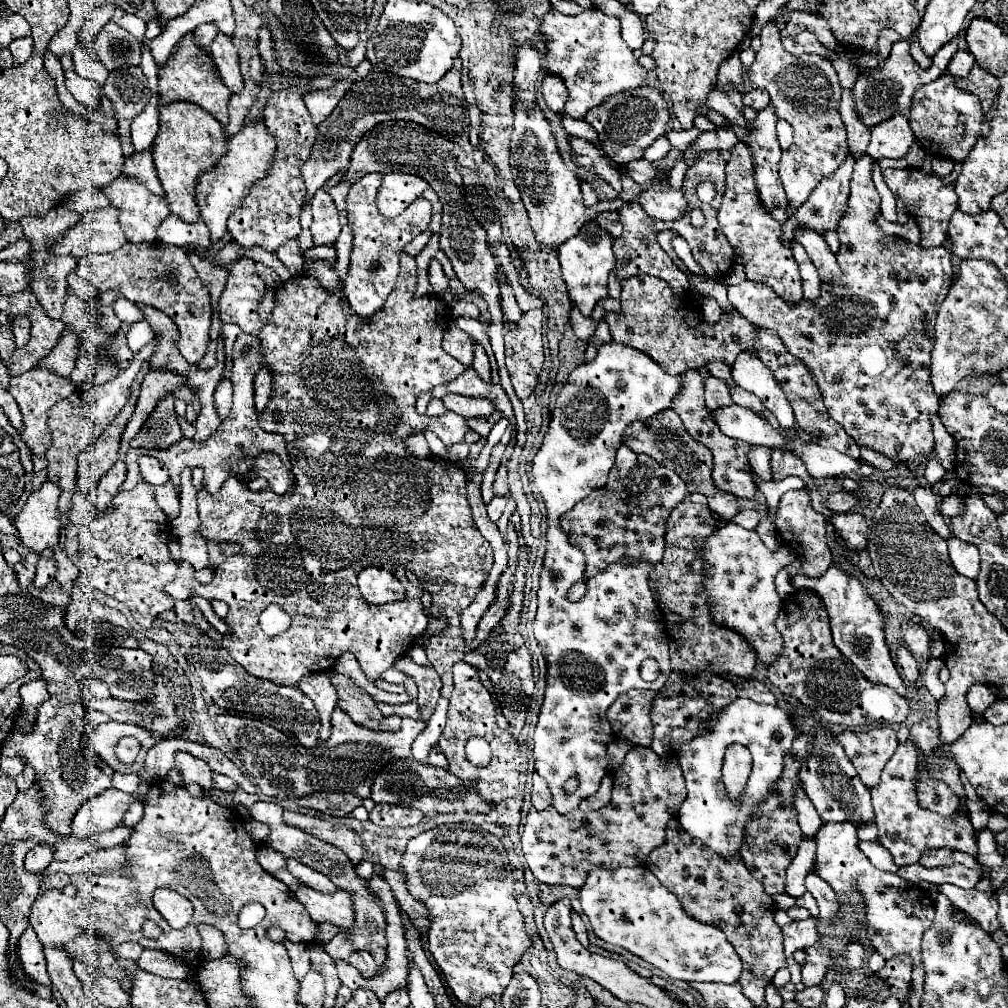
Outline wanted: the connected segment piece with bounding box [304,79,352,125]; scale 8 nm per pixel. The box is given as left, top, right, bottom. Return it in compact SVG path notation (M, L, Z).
M340 79L328 89L318 89L318 91L308 91L304 95L304 103L314 119L314 123L322 123L338 105L338 101L344 97L346 91L350 88L352 81L350 79Z

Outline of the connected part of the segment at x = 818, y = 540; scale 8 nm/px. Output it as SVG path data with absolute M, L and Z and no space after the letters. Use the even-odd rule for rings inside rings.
M806 489L786 491L780 499L780 507L776 513L776 531L788 549L794 549L802 561L804 573L808 577L820 577L832 563L832 555L826 545L826 517L812 509L810 493Z

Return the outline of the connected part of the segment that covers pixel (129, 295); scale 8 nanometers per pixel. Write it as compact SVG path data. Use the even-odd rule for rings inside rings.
M152 241L146 245L126 243L122 249L114 253L78 259L76 275L80 275L98 291L118 291L132 303L154 305L156 309L164 311L178 327L180 337L176 347L182 353L182 357L192 365L202 359L202 353L206 351L206 341L210 339L210 293L206 291L206 285L202 285L200 277L190 265L184 249L176 245L166 245L162 241ZM166 269L174 269L174 273L178 275L178 285L166 285L166 281L162 281L162 273L166 273Z

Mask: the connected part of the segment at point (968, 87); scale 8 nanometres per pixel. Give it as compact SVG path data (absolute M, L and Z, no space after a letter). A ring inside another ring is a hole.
M974 63L974 67L970 69L968 77L958 77L954 79L954 85L962 91L974 93L980 99L982 111L988 115L994 109L994 101L1000 89L1000 83L996 77L992 77L990 73L986 73L984 69L980 69L978 63Z

